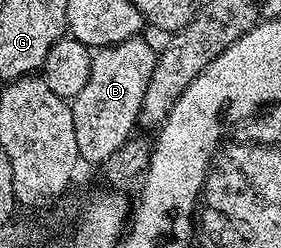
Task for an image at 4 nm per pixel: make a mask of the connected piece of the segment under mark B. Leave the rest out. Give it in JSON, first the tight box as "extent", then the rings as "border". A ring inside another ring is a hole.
{"extent":[70,39,157,166],"border":[[[143,39],[126,40],[108,48],[94,49],[89,82],[85,82],[85,90],[70,101],[80,161],[87,163],[88,160],[95,166],[102,165],[103,160],[117,150],[117,146],[132,139],[157,57],[156,49],[151,49],[150,42]]]}

